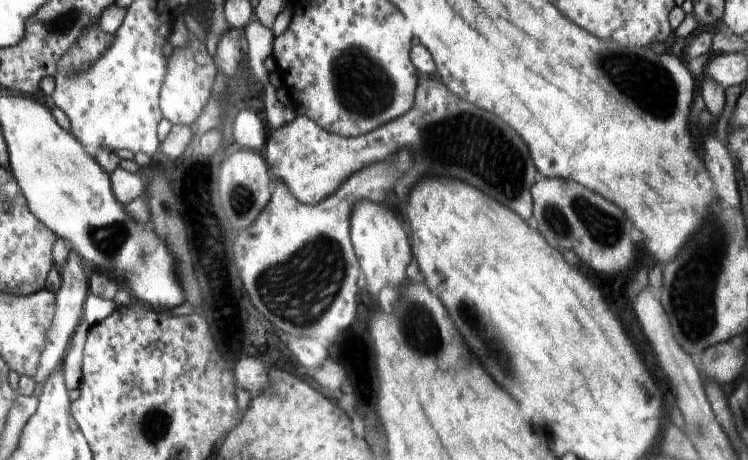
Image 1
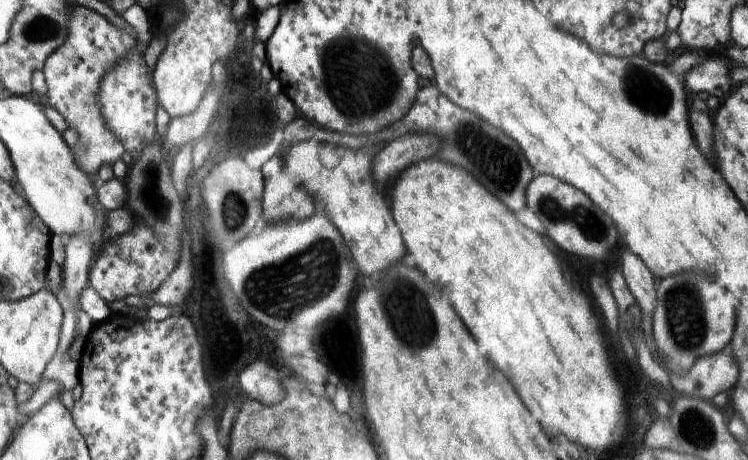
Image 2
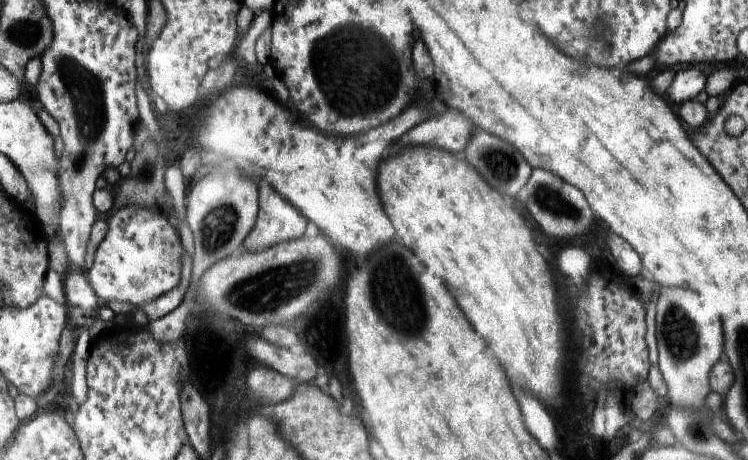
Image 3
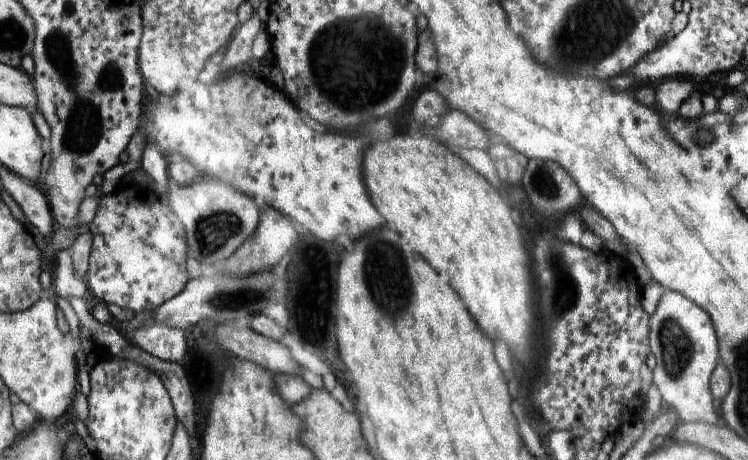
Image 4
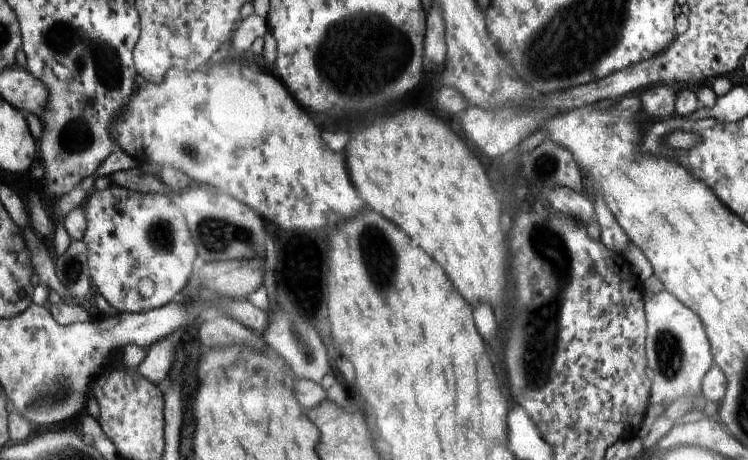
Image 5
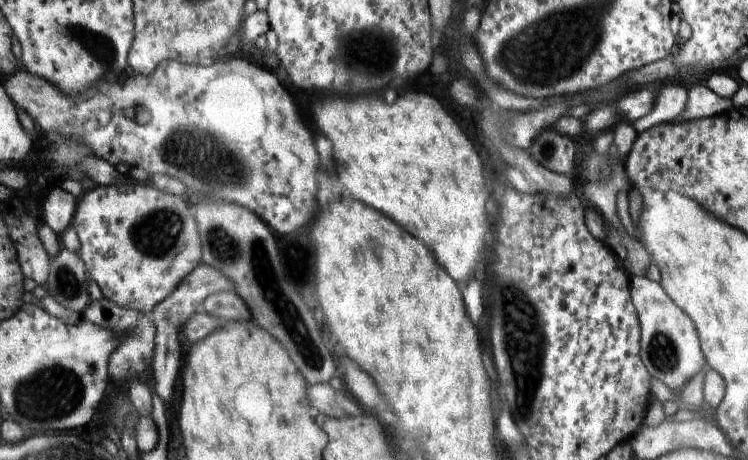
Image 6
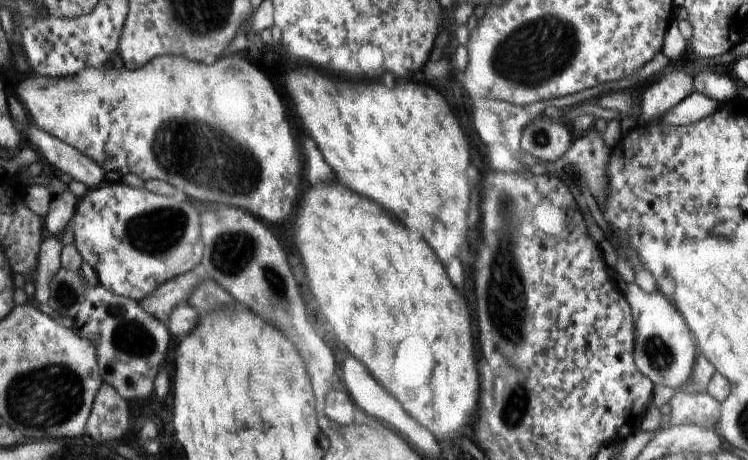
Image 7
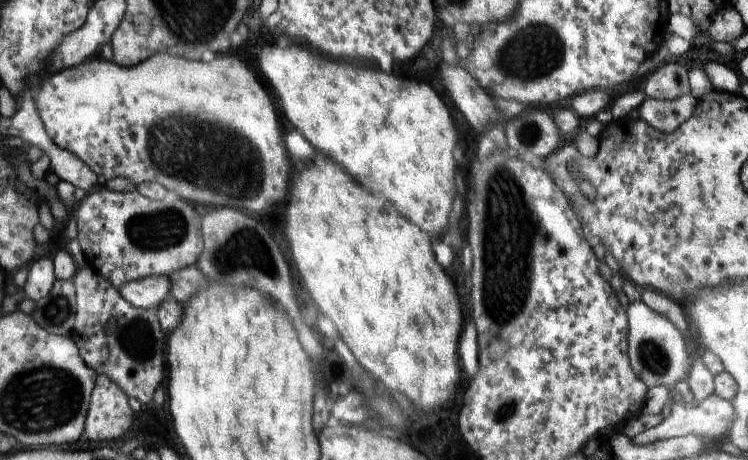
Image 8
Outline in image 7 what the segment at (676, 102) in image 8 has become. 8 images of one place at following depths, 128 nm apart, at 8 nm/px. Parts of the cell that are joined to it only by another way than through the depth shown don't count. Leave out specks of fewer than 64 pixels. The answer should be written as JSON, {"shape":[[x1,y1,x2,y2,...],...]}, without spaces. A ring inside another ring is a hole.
{"shape":[[695,90,687,99,681,100,668,112,664,112,660,118,660,124,666,124,666,126,694,124,714,114,716,110,718,110,717,99]]}

